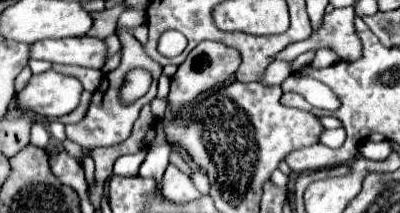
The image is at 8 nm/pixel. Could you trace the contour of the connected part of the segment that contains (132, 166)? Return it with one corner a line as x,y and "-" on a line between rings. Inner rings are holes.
146,151
136,153
136,155
124,155
114,163
114,175
122,175
122,177
134,177
138,175
138,167
142,165
146,157

